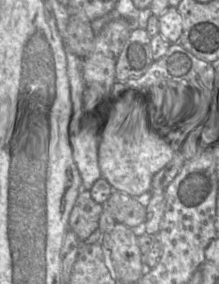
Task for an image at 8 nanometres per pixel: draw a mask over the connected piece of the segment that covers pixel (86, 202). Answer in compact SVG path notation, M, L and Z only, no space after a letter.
M81 186L76 202L69 217L69 228L83 243L99 227L103 204L97 203L91 196L92 186Z

